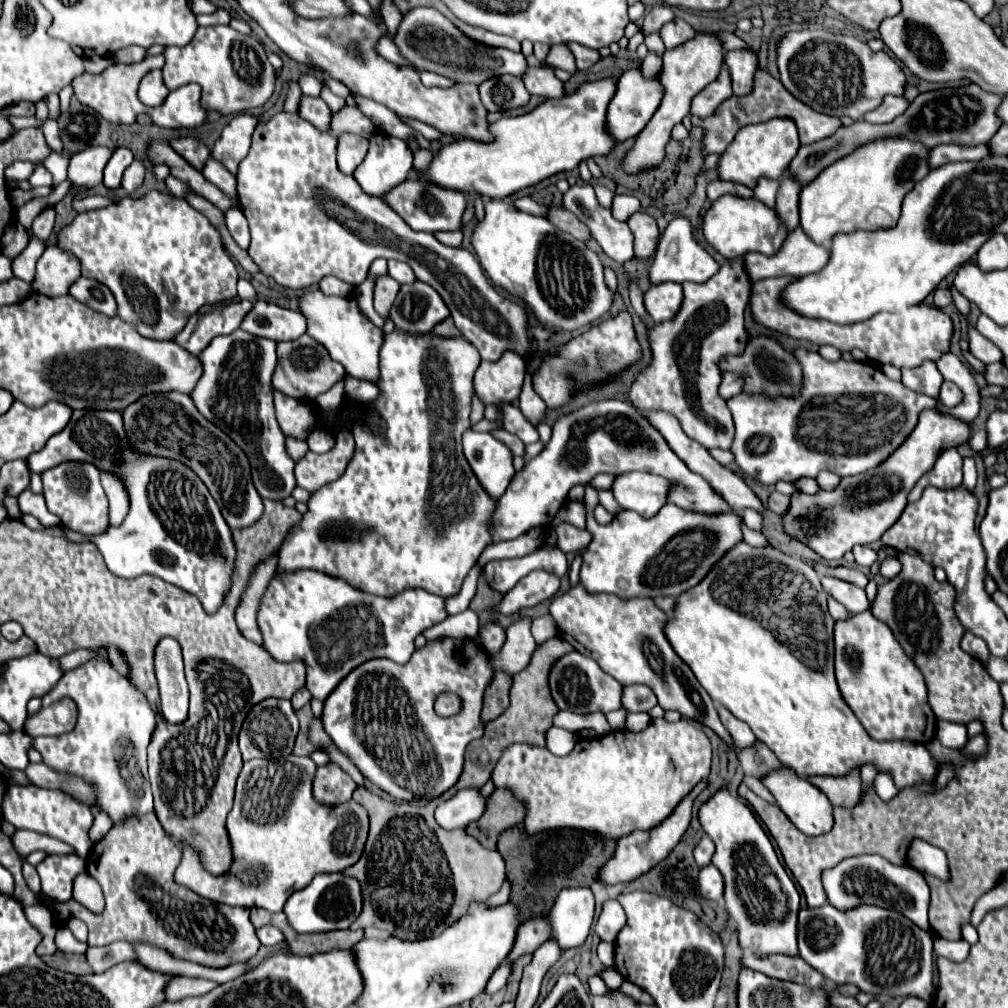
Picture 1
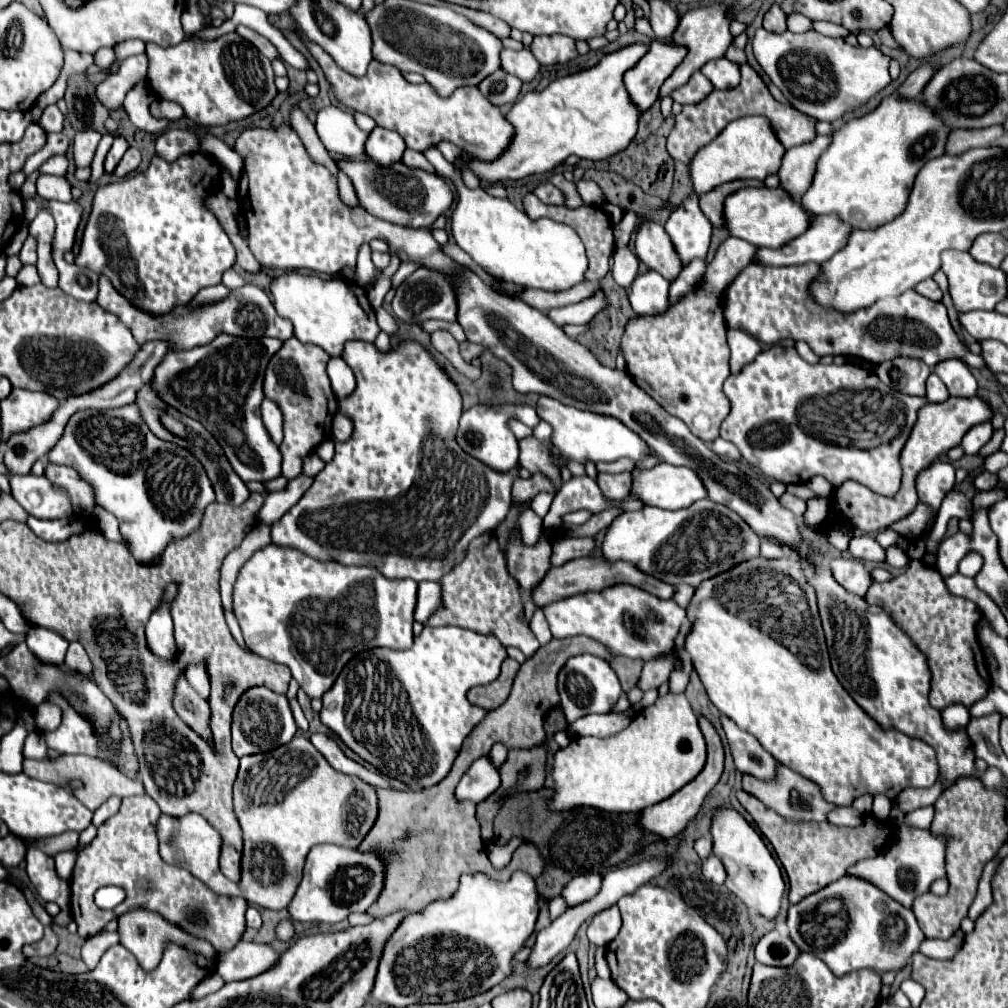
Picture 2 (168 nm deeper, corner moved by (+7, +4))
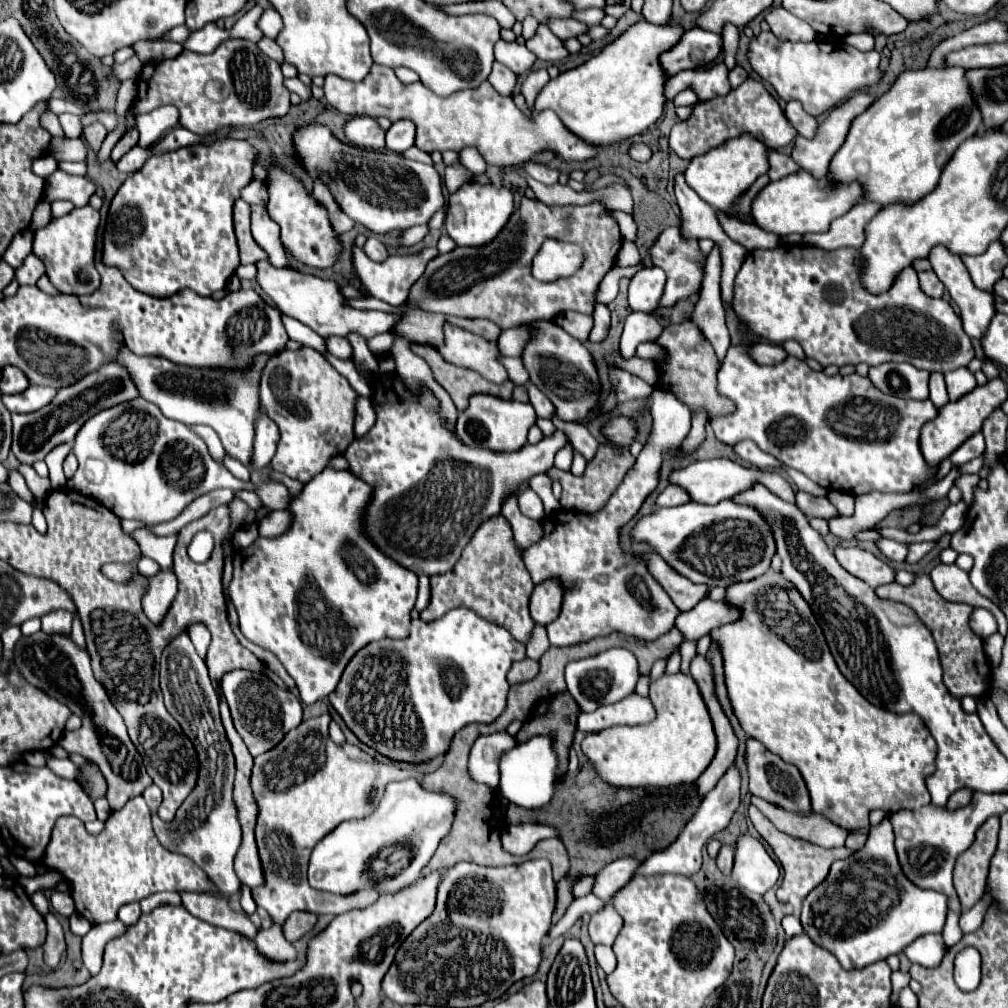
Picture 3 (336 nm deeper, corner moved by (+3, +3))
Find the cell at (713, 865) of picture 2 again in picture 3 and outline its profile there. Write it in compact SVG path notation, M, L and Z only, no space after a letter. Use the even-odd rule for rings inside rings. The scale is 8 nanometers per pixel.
M721 846L719 856L717 856L717 868L719 868L725 876L731 874L731 868L733 868L733 848L731 848L731 846Z

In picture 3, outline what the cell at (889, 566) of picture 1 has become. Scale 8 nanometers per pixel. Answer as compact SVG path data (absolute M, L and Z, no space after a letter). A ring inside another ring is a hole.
M921 542L921 544L907 544L907 564L915 564L919 562L931 548L935 546L935 542Z

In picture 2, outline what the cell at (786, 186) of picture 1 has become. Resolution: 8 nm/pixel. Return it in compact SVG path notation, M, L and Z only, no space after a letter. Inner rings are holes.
M821 135L805 145L785 151L783 163L777 173L781 179L781 187L789 191L793 199L801 199L801 195L809 189L815 175L817 159L829 147L829 143L831 143L831 135Z

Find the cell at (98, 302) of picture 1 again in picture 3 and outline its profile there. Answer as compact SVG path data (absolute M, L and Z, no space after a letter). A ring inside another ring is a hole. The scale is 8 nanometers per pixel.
M89 204L83 208L73 208L69 214L49 222L45 228L35 232L33 254L41 258L47 268L47 276L51 284L63 292L73 296L93 294L99 288L99 272L95 270L95 234L99 226L99 212Z

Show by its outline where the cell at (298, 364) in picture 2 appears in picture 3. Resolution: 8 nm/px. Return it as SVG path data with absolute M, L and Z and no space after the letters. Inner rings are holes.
M303 346L295 352L275 354L261 376L261 404L273 416L281 430L277 454L271 460L273 470L289 478L309 482L321 474L331 456L343 454L353 442L353 404L355 390L349 386L331 362L319 352Z

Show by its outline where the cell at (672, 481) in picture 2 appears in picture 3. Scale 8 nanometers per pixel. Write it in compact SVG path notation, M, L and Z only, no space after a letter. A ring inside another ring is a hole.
M697 460L697 462L691 462L689 466L685 468L679 468L679 470L671 470L669 474L669 484L673 486L679 486L683 488L691 500L699 502L699 504L717 504L725 498L731 498L735 496L737 492L749 488L753 482L761 482L765 484L773 494L777 494L779 498L783 500L789 500L793 502L795 498L795 492L791 488L791 484L779 476L779 474L773 474L773 472L763 472L763 470L751 470L751 468L743 468L739 466L737 462L731 462L731 460Z

